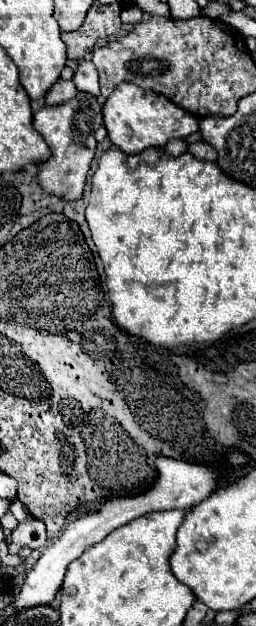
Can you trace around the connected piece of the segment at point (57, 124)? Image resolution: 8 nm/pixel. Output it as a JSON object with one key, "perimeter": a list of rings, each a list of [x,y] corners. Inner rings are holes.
{"perimeter":[[[82,91],[78,93],[78,97],[74,97],[68,103],[42,107],[34,113],[34,129],[44,137],[44,141],[48,143],[52,151],[52,155],[46,161],[38,163],[38,173],[36,173],[36,179],[46,193],[66,199],[66,201],[76,201],[82,197],[84,181],[86,181],[86,175],[90,171],[90,163],[96,151],[94,133],[100,125],[102,125],[100,101]]]}

